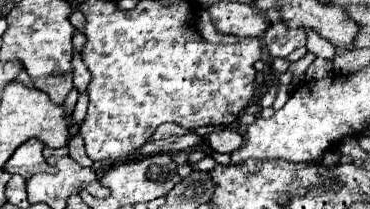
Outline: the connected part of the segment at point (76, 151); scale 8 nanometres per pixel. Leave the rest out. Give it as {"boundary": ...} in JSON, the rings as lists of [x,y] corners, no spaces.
{"boundary":[[[79,135],[71,137],[71,141],[69,141],[67,147],[69,147],[69,157],[75,159],[79,165],[83,165],[83,167],[91,167],[93,165],[93,161],[85,153],[84,141]]]}

